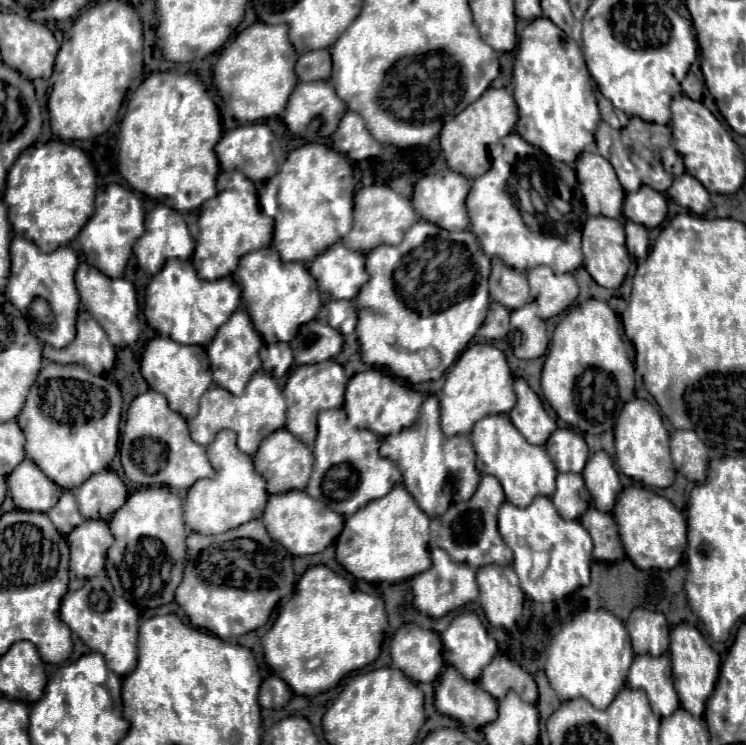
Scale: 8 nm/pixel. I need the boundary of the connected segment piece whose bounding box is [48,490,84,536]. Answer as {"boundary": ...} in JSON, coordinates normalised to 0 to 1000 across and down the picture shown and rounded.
{"boundary":[[[86,658],[86,663],[80,666],[78,677],[64,687],[70,703],[78,709],[80,717],[94,717],[94,711],[99,711],[105,703],[110,703],[110,693],[105,687],[105,677],[99,671],[99,663],[94,658]]]}

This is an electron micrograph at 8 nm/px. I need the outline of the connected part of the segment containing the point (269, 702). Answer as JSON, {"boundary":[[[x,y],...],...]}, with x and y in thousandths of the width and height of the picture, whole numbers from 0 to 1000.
{"boundary":[[[359,907],[349,922],[349,948],[355,952],[375,952],[391,937],[391,926],[373,907]]]}

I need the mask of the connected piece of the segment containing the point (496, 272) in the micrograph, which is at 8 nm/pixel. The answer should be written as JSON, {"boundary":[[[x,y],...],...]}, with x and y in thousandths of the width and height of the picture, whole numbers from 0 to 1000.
{"boundary":[[[660,349],[660,368],[657,368],[657,397],[660,403],[670,405],[681,416],[700,413],[708,403],[708,376],[702,365],[694,365],[673,349]]]}

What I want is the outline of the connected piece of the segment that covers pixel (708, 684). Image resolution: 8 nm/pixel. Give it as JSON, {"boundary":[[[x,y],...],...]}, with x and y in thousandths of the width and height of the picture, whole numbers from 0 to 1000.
{"boundary":[[[909,838],[898,848],[898,886],[903,902],[903,923],[909,929],[914,950],[922,953],[928,961],[941,964],[946,940],[952,937],[965,902],[965,881],[949,867],[944,854],[930,840]]]}

